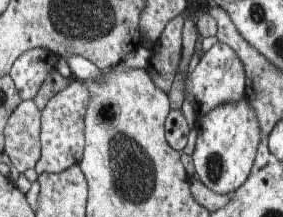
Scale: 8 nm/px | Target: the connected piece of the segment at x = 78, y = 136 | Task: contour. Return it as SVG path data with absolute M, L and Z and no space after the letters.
M71 79L69 85L52 97L41 111L41 155L35 171L41 174L61 173L82 162L86 149L86 115L92 98L83 80Z

